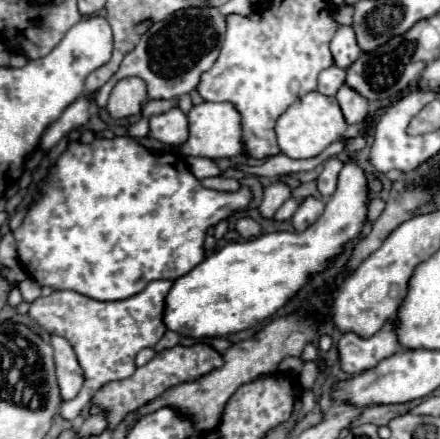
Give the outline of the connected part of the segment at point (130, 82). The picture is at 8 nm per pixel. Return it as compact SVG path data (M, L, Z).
M127 77L113 87L107 101L107 113L115 119L139 115L145 103L147 103L145 81L141 81L139 77Z

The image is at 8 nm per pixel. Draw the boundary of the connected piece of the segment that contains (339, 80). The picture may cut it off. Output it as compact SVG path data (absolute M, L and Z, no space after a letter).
M327 67L319 73L319 85L317 91L323 95L335 95L337 89L343 85L345 81L345 71L339 67Z

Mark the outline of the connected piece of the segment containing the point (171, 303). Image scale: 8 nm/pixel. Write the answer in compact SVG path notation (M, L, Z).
M345 161L339 185L315 225L303 233L279 231L243 243L227 243L189 273L175 279L165 297L165 327L193 339L225 337L271 317L305 285L309 273L327 269L327 261L343 251L345 241L359 235L361 225L367 221L367 191L363 169L357 161Z

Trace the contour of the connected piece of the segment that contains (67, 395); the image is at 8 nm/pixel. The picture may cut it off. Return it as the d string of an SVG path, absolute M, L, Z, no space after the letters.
M51 335L51 345L55 349L55 371L61 389L61 399L73 399L83 387L83 369L75 357L71 343L59 335Z

